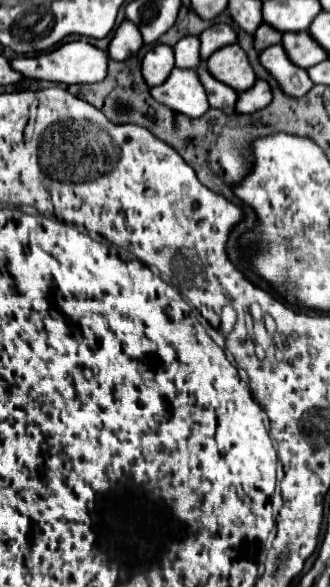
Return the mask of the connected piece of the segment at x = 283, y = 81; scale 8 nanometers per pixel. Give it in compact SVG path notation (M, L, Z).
M270 46L264 52L260 52L260 64L274 76L274 80L278 82L278 86L282 88L282 92L286 96L294 96L294 98L302 98L306 92L310 92L310 88L314 86L312 80L308 78L306 70L294 66L284 48L278 46Z

